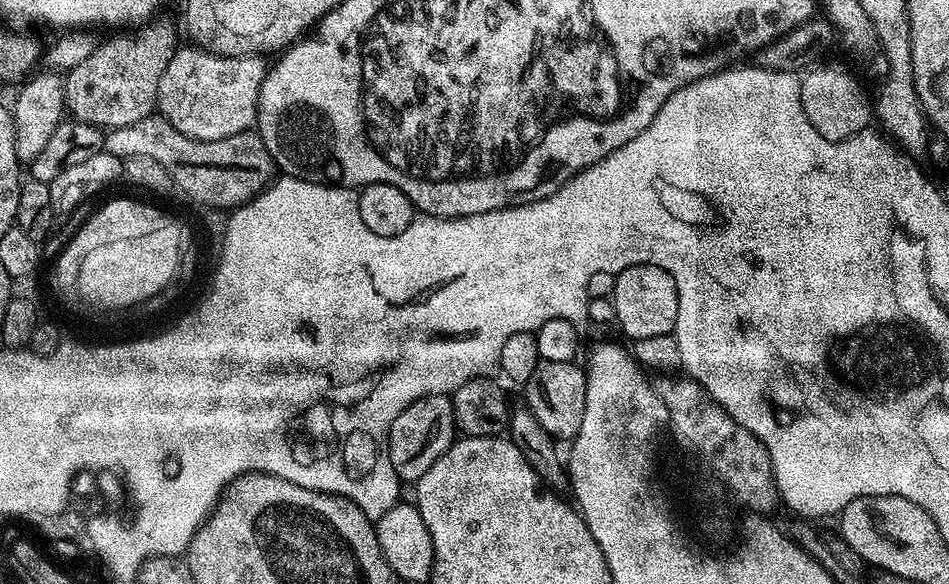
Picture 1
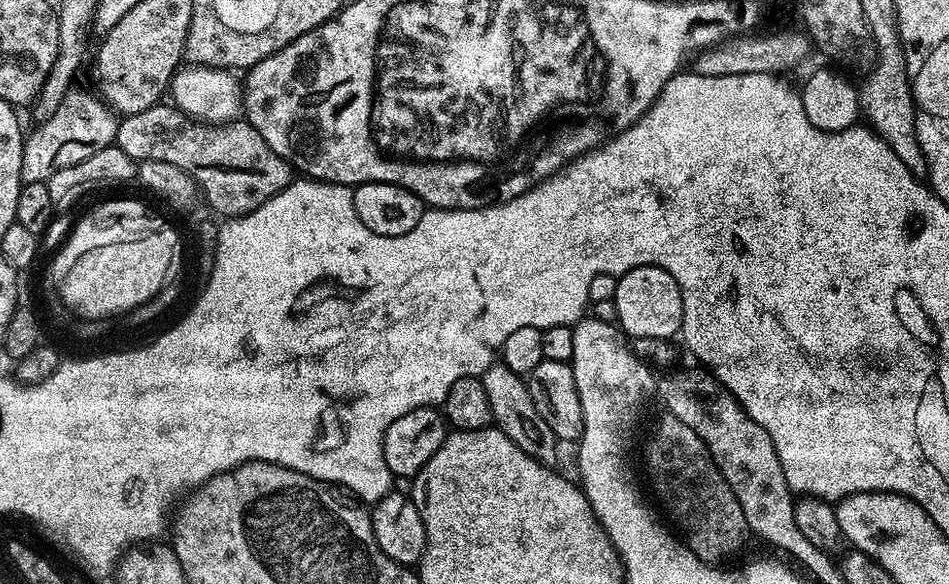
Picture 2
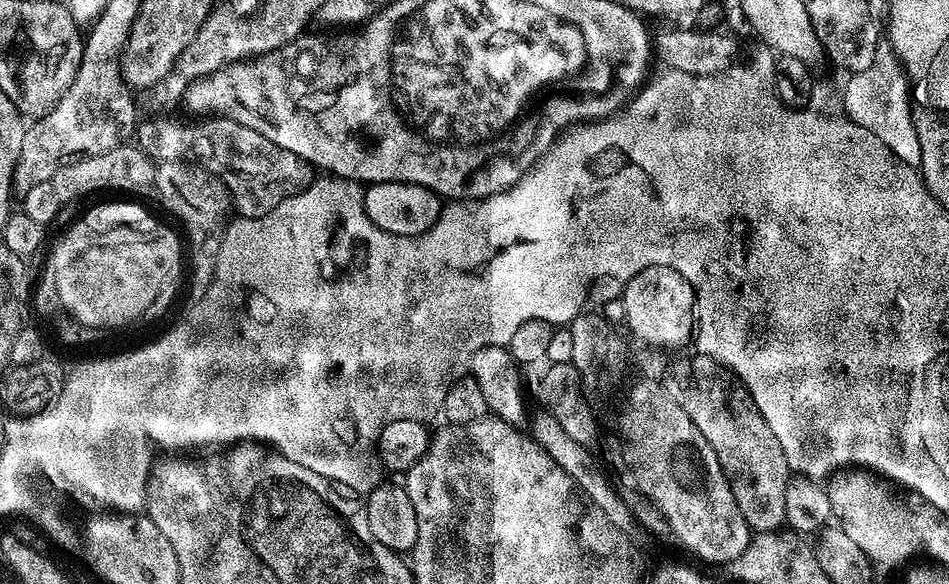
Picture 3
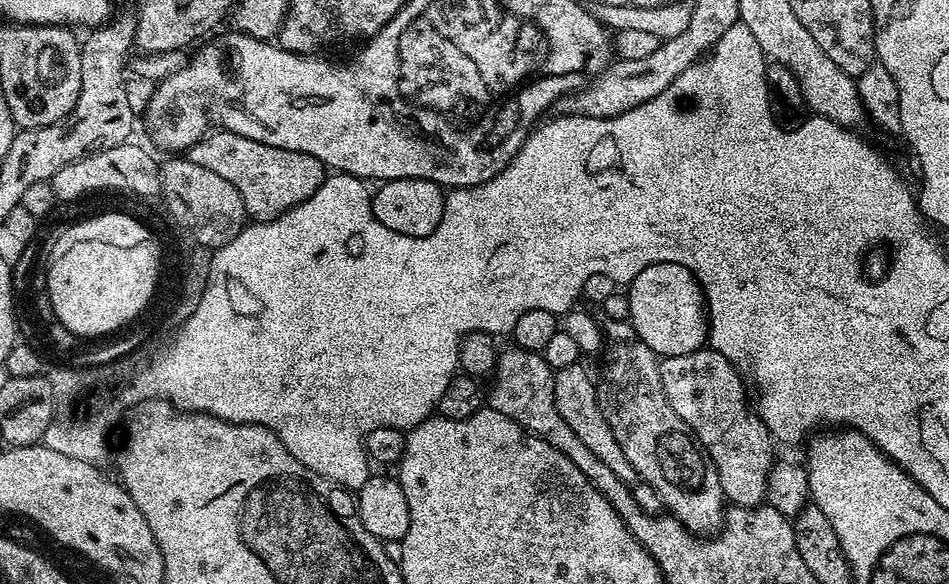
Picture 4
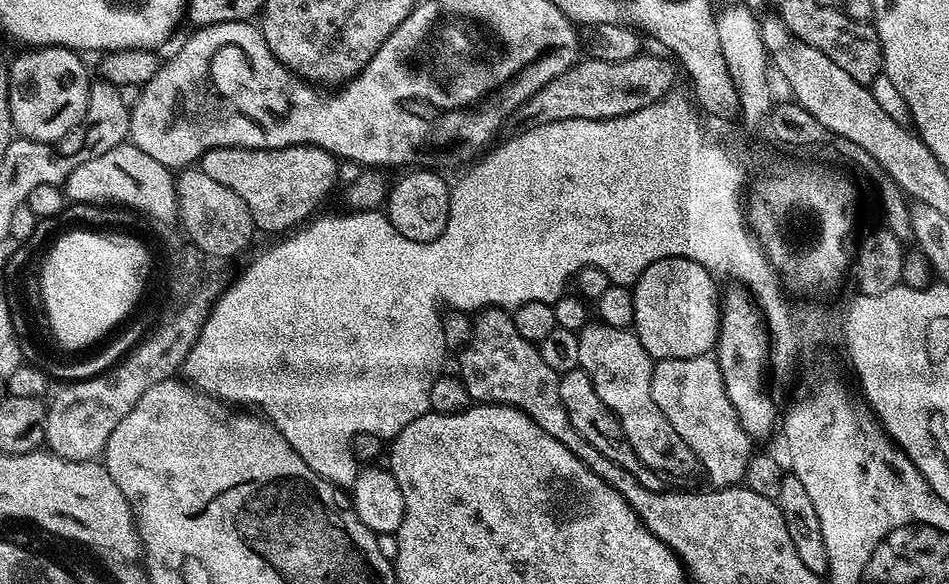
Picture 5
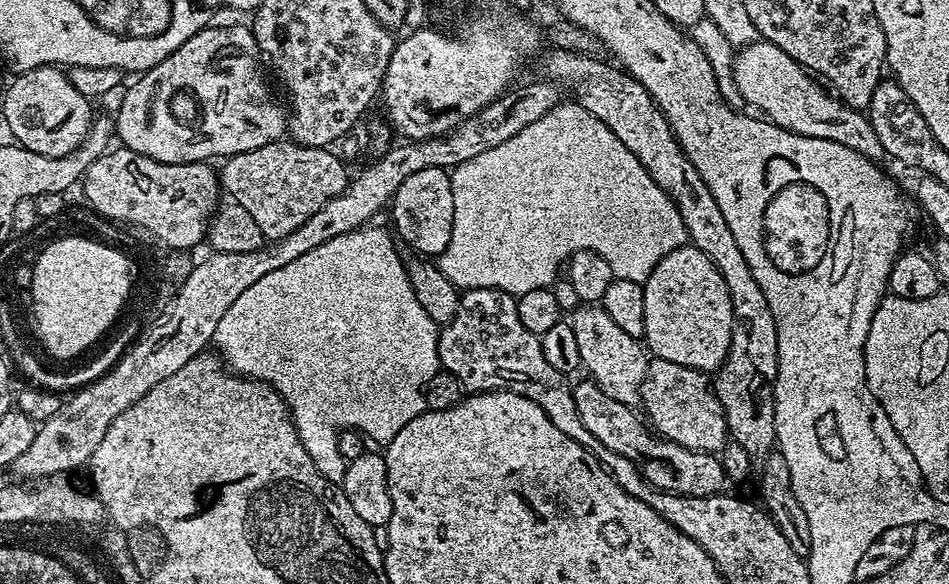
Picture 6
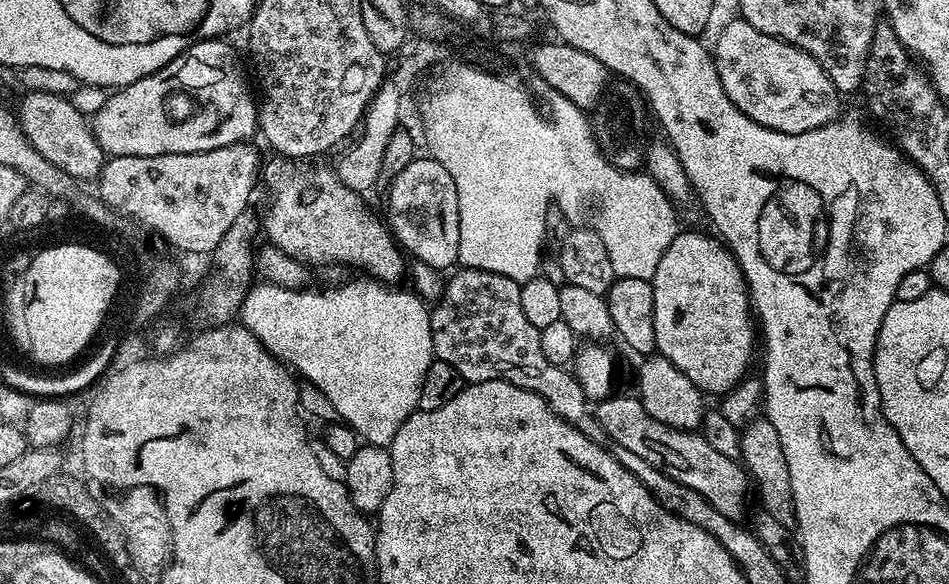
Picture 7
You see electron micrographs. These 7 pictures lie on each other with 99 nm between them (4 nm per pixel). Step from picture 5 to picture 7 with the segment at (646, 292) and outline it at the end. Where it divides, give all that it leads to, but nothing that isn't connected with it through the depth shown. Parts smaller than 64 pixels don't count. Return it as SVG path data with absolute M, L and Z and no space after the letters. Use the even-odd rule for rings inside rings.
M677 231L674 242L670 242L670 246L666 246L666 254L662 254L662 262L658 262L658 270L652 276L652 289L654 290L654 334L656 335L656 352L665 356L670 362L674 362L674 366L678 366L678 370L682 370L682 374L686 374L686 378L690 378L690 382L694 382L694 386L698 386L701 392L711 394L725 394L743 378L749 375L748 363L752 360L752 324L754 325L754 309L752 301L748 295L748 284L744 280L744 275L740 269L740 263L732 257L732 253L715 235L707 236L704 232L684 232Z

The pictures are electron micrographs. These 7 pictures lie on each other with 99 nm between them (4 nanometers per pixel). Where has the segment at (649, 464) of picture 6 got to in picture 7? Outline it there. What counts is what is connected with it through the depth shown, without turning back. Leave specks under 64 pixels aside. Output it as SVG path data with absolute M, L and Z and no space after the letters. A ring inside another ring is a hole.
M613 394L595 405L594 415L596 421L602 426L605 437L612 444L622 446L638 458L646 458L650 466L654 466L662 474L674 478L674 482L682 482L682 486L690 486L710 506L731 520L743 521L744 503L750 496L750 477L740 460L726 458L706 442L703 434L683 428L671 428L666 422L658 422L658 418L650 418L646 414L646 406L635 395L619 396Z

